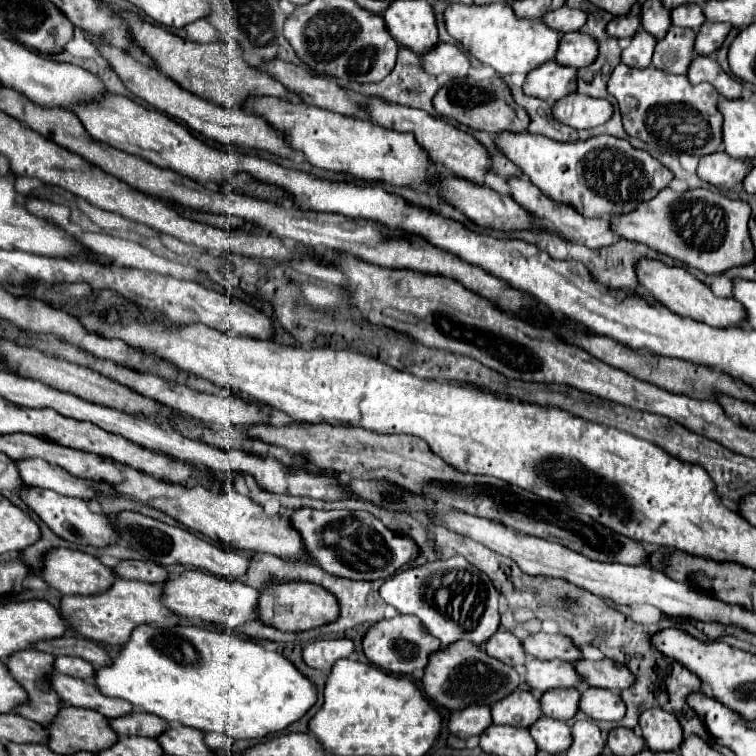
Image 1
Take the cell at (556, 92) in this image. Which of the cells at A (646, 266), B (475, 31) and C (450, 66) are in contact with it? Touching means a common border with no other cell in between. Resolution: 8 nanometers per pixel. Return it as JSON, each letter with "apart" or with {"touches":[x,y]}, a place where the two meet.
{"A":"apart","B":{"touches":[539,64]},"C":"apart"}

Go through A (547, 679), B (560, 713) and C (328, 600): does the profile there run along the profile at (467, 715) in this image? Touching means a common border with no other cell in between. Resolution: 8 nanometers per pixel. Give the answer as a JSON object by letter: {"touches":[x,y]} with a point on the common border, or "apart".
{"A":"apart","B":"apart","C":"apart"}

